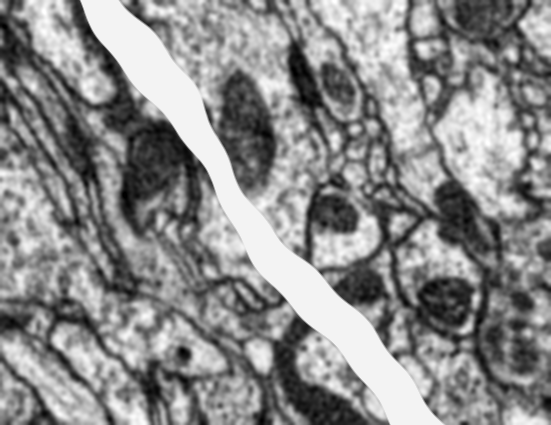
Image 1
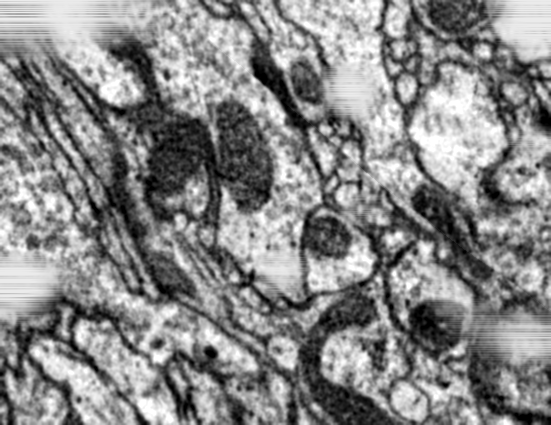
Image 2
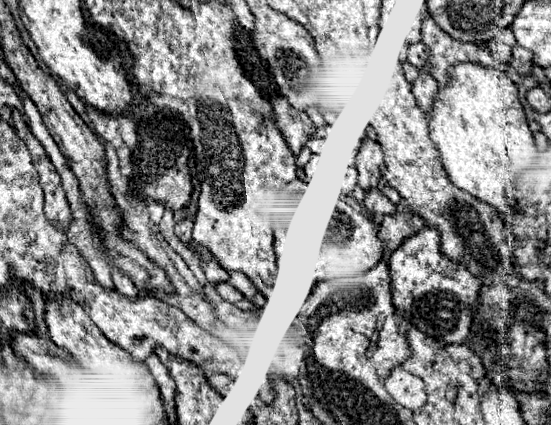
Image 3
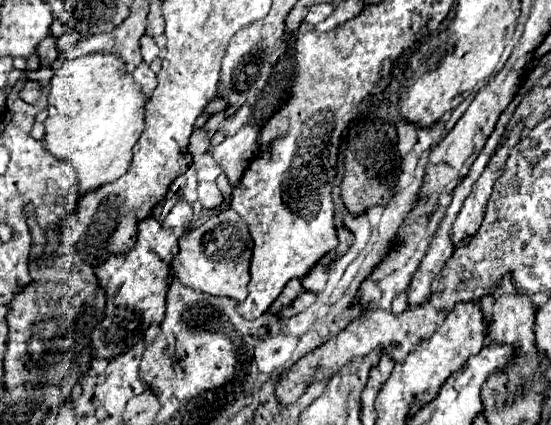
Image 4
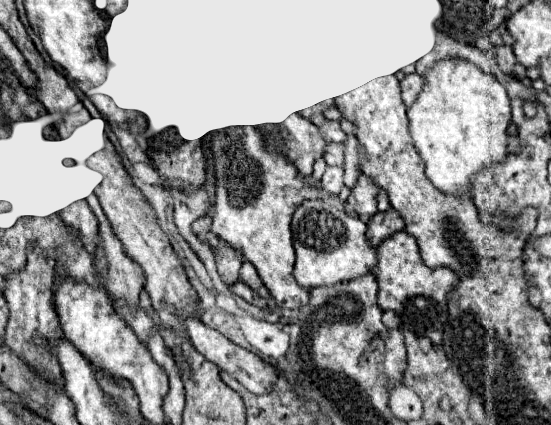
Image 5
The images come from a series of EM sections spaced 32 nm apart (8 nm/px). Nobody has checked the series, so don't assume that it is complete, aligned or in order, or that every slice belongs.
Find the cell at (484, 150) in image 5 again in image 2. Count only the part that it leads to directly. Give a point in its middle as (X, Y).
(460, 136)

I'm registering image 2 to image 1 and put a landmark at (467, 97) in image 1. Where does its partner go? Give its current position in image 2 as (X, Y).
(445, 96)

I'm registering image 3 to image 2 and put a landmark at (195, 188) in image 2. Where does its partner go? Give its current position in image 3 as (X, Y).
(174, 184)

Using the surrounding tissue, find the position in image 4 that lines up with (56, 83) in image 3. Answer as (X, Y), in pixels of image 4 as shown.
(481, 88)

